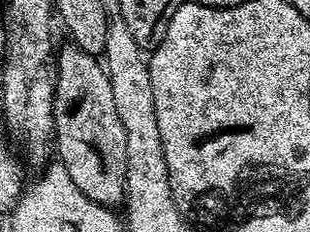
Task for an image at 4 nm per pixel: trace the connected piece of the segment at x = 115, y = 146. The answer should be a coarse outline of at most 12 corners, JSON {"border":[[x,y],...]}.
{"border":[[58,50],[54,148],[110,209],[125,198],[126,137],[104,66]]}

